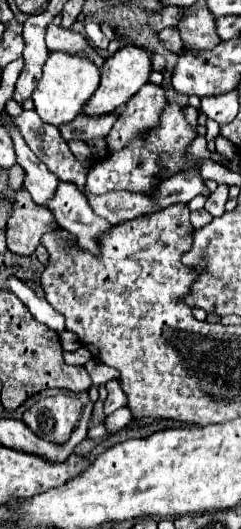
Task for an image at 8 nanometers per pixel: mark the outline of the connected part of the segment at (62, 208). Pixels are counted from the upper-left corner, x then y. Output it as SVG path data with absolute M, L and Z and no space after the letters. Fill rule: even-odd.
M58 184L58 190L50 202L50 210L56 222L76 238L82 250L98 254L100 238L112 228L112 224L92 212L86 196L80 194L74 184Z

